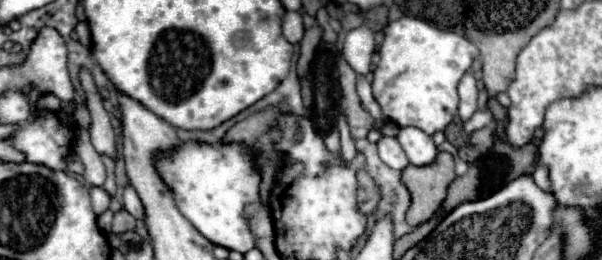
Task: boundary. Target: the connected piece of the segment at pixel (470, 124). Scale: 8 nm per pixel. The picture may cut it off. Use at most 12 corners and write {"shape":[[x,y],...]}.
{"shape":[[490,110],[476,112],[464,130],[470,136],[474,130],[488,126],[494,122]]}

